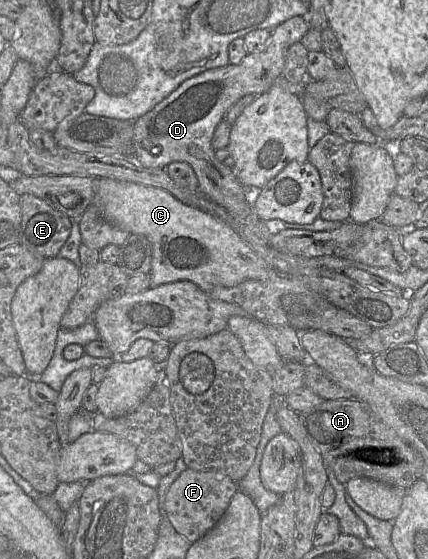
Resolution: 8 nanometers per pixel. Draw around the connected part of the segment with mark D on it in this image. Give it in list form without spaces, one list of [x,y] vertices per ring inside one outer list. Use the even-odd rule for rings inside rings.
[[[294,16],[279,24],[275,29],[269,30],[270,38],[262,51],[248,53],[238,64],[228,64],[224,67],[210,69],[185,80],[152,110],[134,121],[132,144],[126,148],[126,155],[123,156],[123,159],[145,168],[161,169],[165,169],[172,162],[188,163],[197,176],[199,191],[227,210],[240,223],[243,223],[243,219],[246,219],[253,212],[254,206],[248,203],[243,185],[236,178],[232,168],[217,160],[216,150],[211,144],[214,131],[226,117],[228,110],[243,96],[248,94],[261,95],[270,89],[274,81],[283,74],[288,48],[296,42],[301,42],[309,29],[310,25],[303,16]]]

